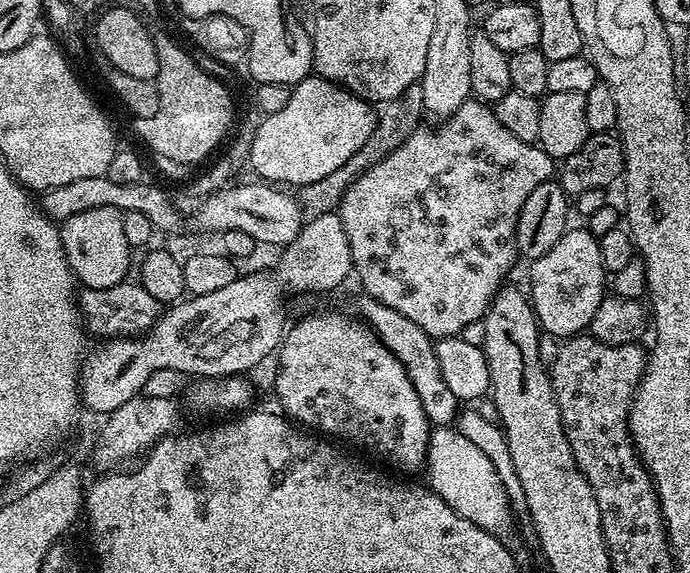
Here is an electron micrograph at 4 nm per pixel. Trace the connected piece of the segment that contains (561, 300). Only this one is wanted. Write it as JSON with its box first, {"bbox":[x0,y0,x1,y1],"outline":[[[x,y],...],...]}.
{"bbox":[530,227,606,338],"outline":[[[569,227],[564,236],[554,242],[554,247],[542,254],[542,258],[531,261],[530,268],[530,299],[532,309],[536,311],[537,324],[547,335],[555,338],[581,335],[591,325],[594,310],[598,310],[606,295],[606,273],[598,237],[587,227]]]}

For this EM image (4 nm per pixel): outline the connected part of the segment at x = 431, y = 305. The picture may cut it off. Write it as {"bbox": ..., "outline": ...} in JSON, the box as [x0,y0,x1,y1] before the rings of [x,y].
{"bbox":[338,98,554,338],"outline":[[[469,98],[453,116],[447,117],[444,124],[435,132],[432,128],[420,126],[416,131],[402,142],[386,158],[379,160],[374,166],[370,166],[358,179],[346,190],[342,198],[338,213],[342,226],[345,227],[346,236],[349,238],[350,254],[352,255],[352,266],[355,279],[360,279],[363,295],[372,296],[382,306],[390,306],[390,310],[398,310],[398,314],[406,314],[414,326],[422,326],[426,334],[433,338],[442,336],[458,336],[470,322],[483,320],[488,313],[488,307],[492,305],[492,300],[499,294],[504,280],[512,272],[512,267],[518,261],[516,251],[516,227],[518,226],[518,214],[522,206],[526,206],[526,198],[530,198],[530,193],[537,186],[542,186],[542,182],[553,179],[554,161],[540,149],[539,144],[522,142],[515,134],[510,134],[502,122],[498,122],[495,111],[487,103],[483,103],[476,98]]]}

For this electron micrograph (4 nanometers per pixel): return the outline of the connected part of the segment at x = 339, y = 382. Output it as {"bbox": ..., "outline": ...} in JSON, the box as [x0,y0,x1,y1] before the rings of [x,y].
{"bbox":[278,312,430,471],"outline":[[[316,312],[287,329],[278,349],[279,407],[287,419],[321,437],[349,440],[392,468],[421,471],[428,459],[430,425],[421,399],[414,394],[414,382],[376,333],[352,316]]]}

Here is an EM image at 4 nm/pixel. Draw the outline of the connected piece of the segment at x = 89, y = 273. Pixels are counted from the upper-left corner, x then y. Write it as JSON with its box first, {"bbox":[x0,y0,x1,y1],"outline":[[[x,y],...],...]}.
{"bbox":[59,206,134,288],"outline":[[[98,206],[94,210],[82,210],[82,214],[74,214],[74,218],[59,225],[64,257],[68,259],[72,275],[84,288],[109,288],[129,279],[128,267],[131,264],[133,267],[134,252],[126,242],[123,217],[124,213],[114,206]]]}

